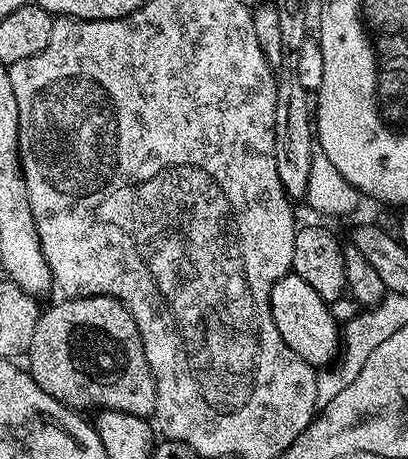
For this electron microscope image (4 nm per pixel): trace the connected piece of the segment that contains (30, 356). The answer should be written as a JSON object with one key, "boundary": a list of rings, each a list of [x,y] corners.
{"boundary":[[[60,300],[51,303],[41,311],[26,355],[29,374],[47,395],[54,396],[71,409],[108,409],[112,402],[106,402],[103,406],[98,402],[92,402],[92,394],[96,394],[96,390],[92,390],[92,386],[88,386],[88,382],[84,382],[84,378],[80,378],[80,374],[72,370],[72,362],[68,362],[68,350],[64,350],[64,338],[68,338],[68,326],[72,326],[72,322],[76,322],[76,318],[68,318],[68,314],[60,314]]]}

